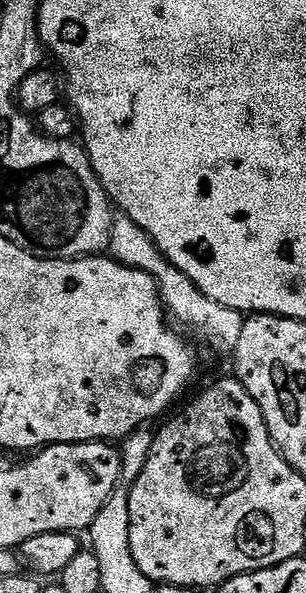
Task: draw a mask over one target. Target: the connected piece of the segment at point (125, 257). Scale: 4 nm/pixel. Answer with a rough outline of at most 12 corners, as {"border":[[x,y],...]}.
{"border":[[115,219],[108,252],[150,275],[175,325],[233,353],[243,313],[212,302],[136,222]]}

